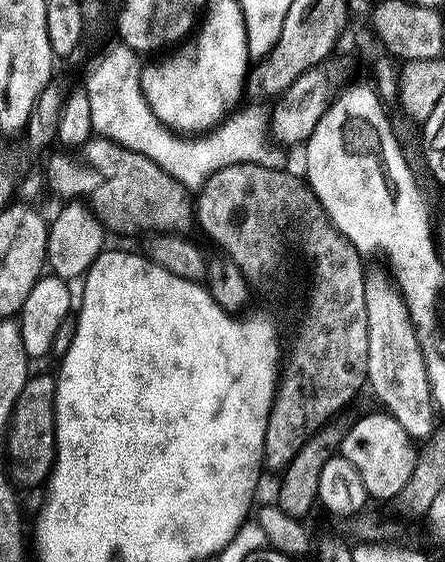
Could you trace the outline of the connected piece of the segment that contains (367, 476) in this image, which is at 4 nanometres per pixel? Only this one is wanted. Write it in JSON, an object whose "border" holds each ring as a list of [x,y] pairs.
{"border":[[[387,411],[372,412],[361,420],[347,425],[338,452],[351,462],[354,470],[362,474],[362,482],[366,486],[369,497],[375,500],[395,501],[398,490],[410,482],[410,474],[414,474],[417,445],[412,436]]]}

